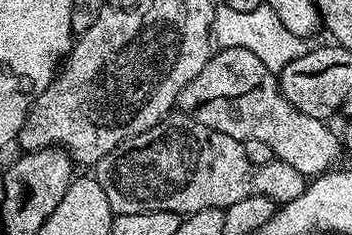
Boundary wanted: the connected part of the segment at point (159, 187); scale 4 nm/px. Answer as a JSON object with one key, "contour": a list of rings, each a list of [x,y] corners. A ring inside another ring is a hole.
{"contour":[[[181,111],[171,112],[148,131],[129,137],[108,151],[108,155],[98,161],[96,176],[116,215],[136,215],[144,211],[172,211],[179,215],[189,215],[208,207],[225,210],[232,203],[240,203],[240,199],[248,199],[248,195],[264,195],[276,203],[285,203],[296,199],[296,195],[305,191],[308,184],[307,178],[296,171],[296,167],[284,161],[275,159],[263,165],[251,163],[248,155],[244,155],[241,141],[232,139],[232,135],[212,131],[212,127],[204,127],[204,123]]]}

